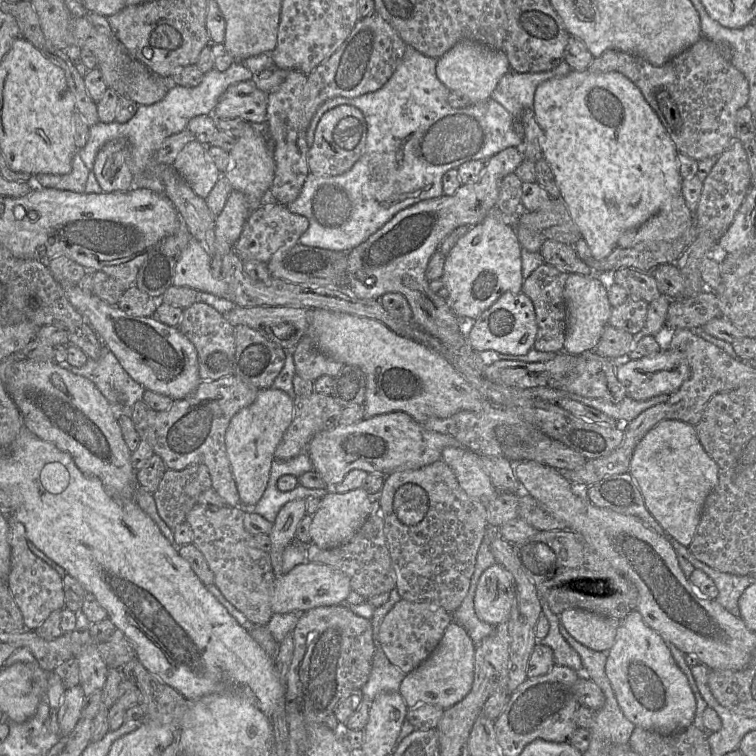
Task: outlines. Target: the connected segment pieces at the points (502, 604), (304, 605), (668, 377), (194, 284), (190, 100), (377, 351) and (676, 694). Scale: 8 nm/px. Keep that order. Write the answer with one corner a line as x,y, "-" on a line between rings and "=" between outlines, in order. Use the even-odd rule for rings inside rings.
498,563
487,568
479,578
474,609
477,617
492,626
509,620
515,600
512,575
=
306,562
275,577
271,591
271,610
273,614
284,614
305,612
322,606
337,606
347,599
351,591
350,579
342,571
323,564
=
662,349
655,355
639,359
612,360
615,367
616,377
624,386
626,396
644,401
660,394
671,394
678,390
684,381
690,376
690,367
685,354
679,350
=
191,237
176,264
172,284
226,298
226,283
211,272
211,256
199,241
=
235,61
226,71
211,69
204,74
201,83
195,87
171,85
166,96
152,104
140,105
134,116
125,123
98,122
90,127
88,140
78,153
89,170
93,170
95,158
99,150
108,142
126,139
130,147
130,170
133,174
129,190
138,188
149,189
158,194
164,194
164,185
160,180
160,172
169,167
156,162
156,152
165,139
186,129
190,119
200,115
211,115
227,88
233,84
251,80
253,73
241,62
=
326,309
310,310
310,324
306,335
318,349
343,365
358,366
366,375
363,419
402,411
418,423
424,423
432,417
447,418
460,411
479,411
489,402
444,357
420,343
395,334
383,323
=
632,610
621,620
615,643
607,652
605,671
623,714
636,727
674,734
694,723
696,699
687,677
675,662
665,640
645,623
637,610

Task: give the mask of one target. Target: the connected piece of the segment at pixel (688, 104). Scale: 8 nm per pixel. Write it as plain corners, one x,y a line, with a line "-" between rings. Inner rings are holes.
701,37
690,48
662,66
653,66
643,58
618,50
605,51
596,57
588,67
594,74
616,71
632,81
642,92
644,98
656,112
670,135
677,151
697,161
720,156
736,139
736,113
746,107
749,99
749,84
746,77
726,60
716,44

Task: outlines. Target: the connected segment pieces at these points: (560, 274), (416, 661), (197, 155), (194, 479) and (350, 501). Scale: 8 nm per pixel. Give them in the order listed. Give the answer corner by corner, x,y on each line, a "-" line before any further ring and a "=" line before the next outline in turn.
543,263
523,281
522,292
531,299
536,314
537,335
533,348
538,351
554,353
564,351
568,317
564,287
569,274
571,273
=
401,599
383,618
379,628
379,642
390,663
404,674
409,674
436,650
452,621
452,614
435,603
=
194,140
176,157
173,168
187,182
194,193
206,199
222,175
207,155
206,146
=
203,464
191,465
179,471
167,469
152,494
159,516
174,530
186,521
199,496
211,485
208,468
=
363,488
346,493
329,491
321,498
319,507
310,525
311,544
320,549
331,549
348,542
361,528
372,512
372,503
369,495

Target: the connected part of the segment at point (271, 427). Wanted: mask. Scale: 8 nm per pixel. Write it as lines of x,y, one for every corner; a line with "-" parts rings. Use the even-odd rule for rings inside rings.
259,389
254,402
236,413
225,434
226,452
240,505
253,508
261,499
269,480
274,452
293,419
293,397
279,389

